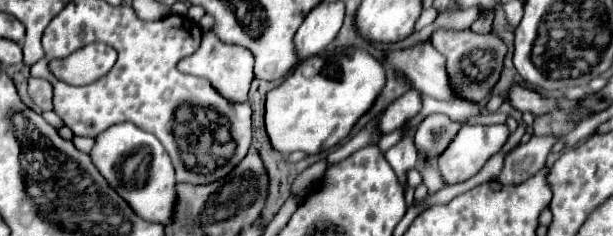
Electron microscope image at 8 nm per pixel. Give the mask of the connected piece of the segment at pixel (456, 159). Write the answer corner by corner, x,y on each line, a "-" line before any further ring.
464,125
458,131
458,135
452,139
452,143
446,147
446,151
438,157
438,169
440,169
446,185
462,183
462,181
474,177
482,169
486,159
502,149
508,135
510,135
510,131
506,125

